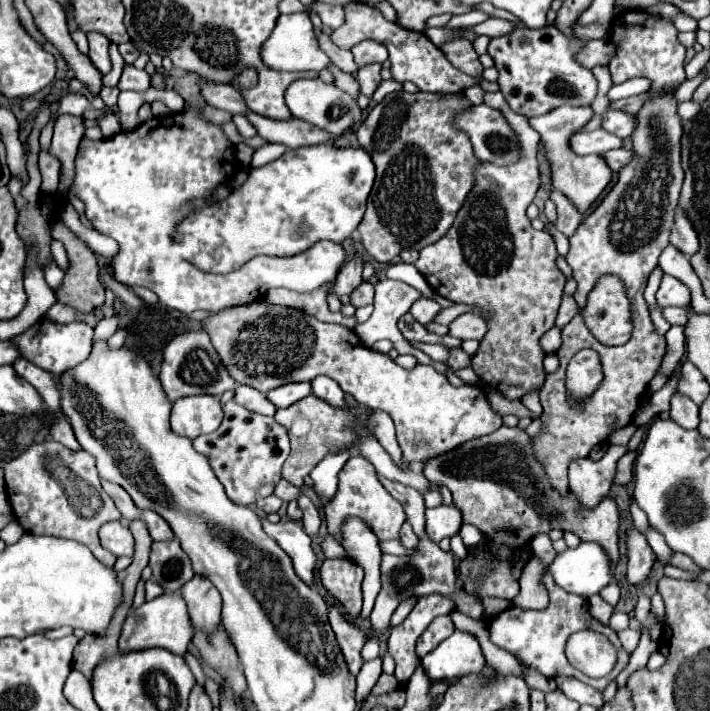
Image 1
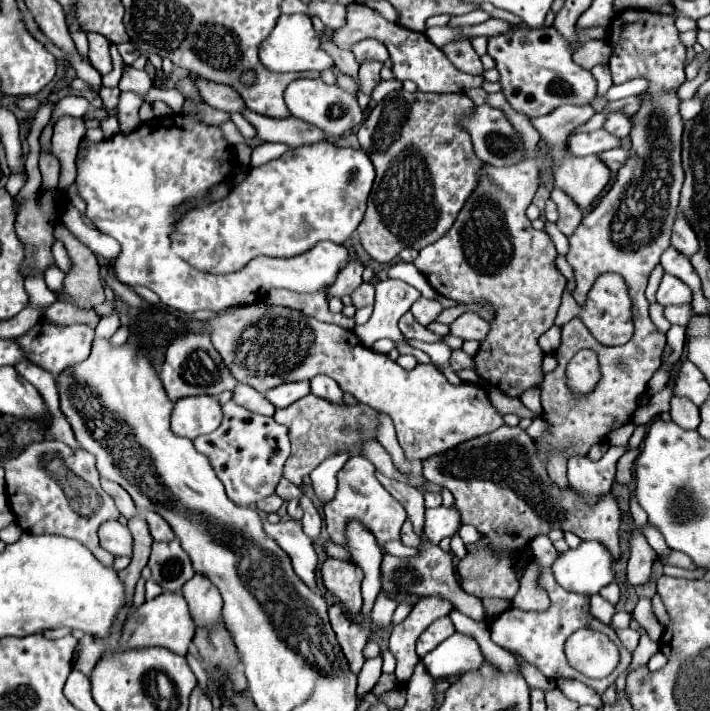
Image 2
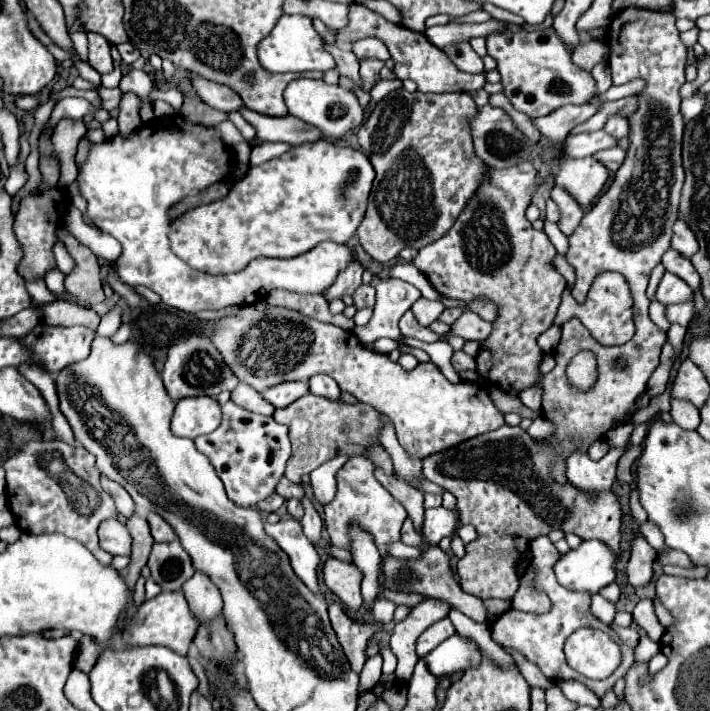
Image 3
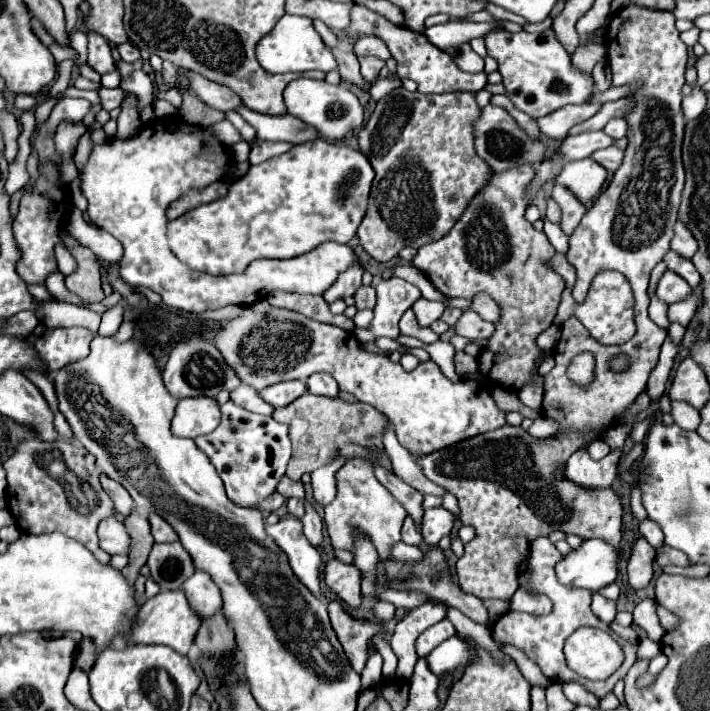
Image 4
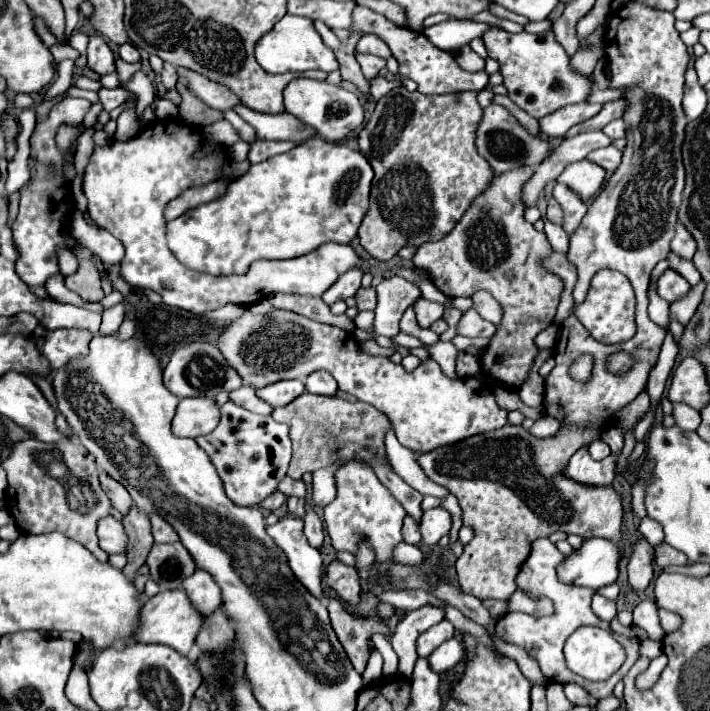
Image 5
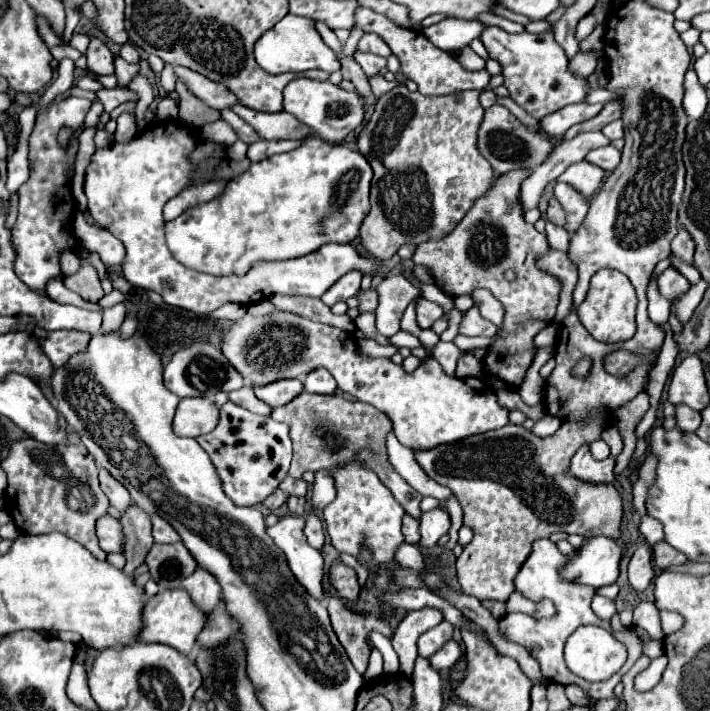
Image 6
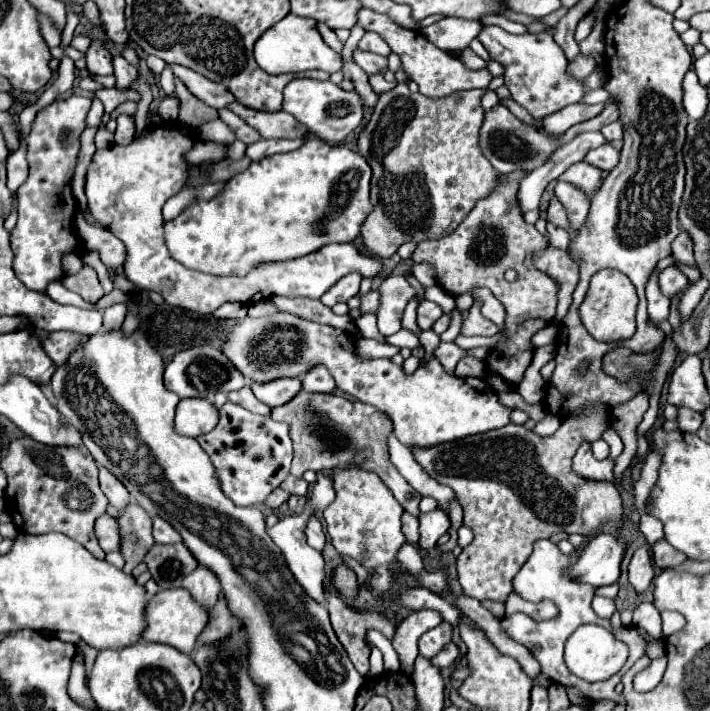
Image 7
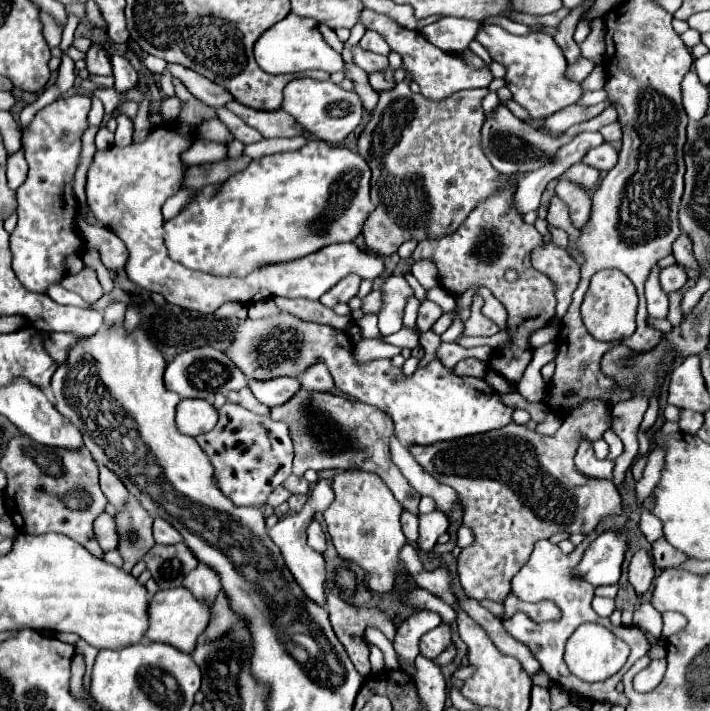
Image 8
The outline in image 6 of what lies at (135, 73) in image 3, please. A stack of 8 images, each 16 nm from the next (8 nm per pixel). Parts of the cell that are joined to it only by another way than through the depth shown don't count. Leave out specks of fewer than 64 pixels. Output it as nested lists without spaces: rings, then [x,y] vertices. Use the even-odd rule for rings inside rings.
[[[136,74],[132,80],[130,80],[130,84],[126,86],[128,90],[132,90],[132,92],[136,92],[140,98],[138,98],[138,102],[136,102],[136,120],[138,120],[138,130],[142,130],[144,126],[146,126],[146,122],[144,122],[144,112],[146,112],[146,108],[152,104],[152,100],[154,100],[154,92],[152,92],[152,84],[148,82],[148,78],[144,76],[144,74]]]

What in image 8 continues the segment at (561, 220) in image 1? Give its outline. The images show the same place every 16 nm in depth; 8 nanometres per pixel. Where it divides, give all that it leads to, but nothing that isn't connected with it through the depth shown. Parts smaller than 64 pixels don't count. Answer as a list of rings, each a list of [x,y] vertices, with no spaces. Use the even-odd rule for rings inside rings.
[[[560,180],[556,186],[556,196],[568,206],[570,212],[570,220],[574,224],[574,228],[582,228],[582,224],[588,220],[588,212],[590,212],[590,196],[576,188],[576,184],[568,184],[566,180]]]

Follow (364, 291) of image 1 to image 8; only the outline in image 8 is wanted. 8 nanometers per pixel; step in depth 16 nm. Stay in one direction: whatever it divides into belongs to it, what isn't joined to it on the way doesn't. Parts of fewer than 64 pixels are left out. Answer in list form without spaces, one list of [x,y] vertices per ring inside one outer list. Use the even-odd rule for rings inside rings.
[[[372,290],[368,296],[362,298],[362,312],[372,312],[376,314],[380,310],[380,304],[382,304],[382,294],[380,290]]]

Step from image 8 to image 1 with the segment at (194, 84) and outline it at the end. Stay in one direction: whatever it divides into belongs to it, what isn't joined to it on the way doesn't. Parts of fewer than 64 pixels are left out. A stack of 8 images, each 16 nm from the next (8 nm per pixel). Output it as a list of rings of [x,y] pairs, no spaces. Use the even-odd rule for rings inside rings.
[[[208,84],[208,86],[202,88],[202,94],[208,100],[208,104],[212,104],[216,108],[222,108],[230,114],[240,114],[240,116],[248,114],[248,106],[244,104],[242,94],[234,86]]]

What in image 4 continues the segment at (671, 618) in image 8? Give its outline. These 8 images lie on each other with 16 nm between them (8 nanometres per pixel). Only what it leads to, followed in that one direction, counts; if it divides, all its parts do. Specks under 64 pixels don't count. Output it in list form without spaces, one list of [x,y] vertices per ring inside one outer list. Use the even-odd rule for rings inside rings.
[[[656,600],[656,614],[658,614],[658,618],[660,618],[660,624],[662,624],[662,628],[664,630],[670,630],[670,628],[674,628],[676,626],[676,618],[664,608],[664,606],[660,606],[658,604],[658,600]]]

